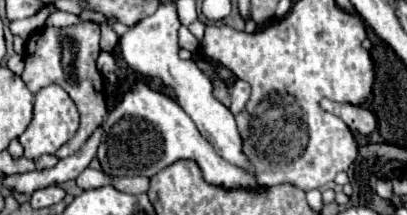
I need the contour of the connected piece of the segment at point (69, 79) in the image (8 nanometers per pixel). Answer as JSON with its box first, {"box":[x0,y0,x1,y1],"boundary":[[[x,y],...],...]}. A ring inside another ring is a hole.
{"box":[22,21,108,159],"boundary":[[[82,21],[64,29],[42,29],[40,33],[36,33],[34,37],[30,37],[28,45],[26,45],[26,69],[22,73],[22,81],[28,85],[28,89],[32,93],[40,91],[42,87],[56,83],[60,87],[64,87],[68,91],[68,95],[72,97],[74,103],[78,103],[78,111],[80,111],[80,129],[78,133],[56,151],[58,159],[64,159],[72,153],[76,153],[82,143],[86,143],[86,139],[94,133],[94,129],[102,123],[104,115],[108,113],[106,109],[106,99],[104,99],[104,83],[102,83],[102,75],[96,69],[96,59],[100,55],[100,27],[94,25],[92,21]]]}

